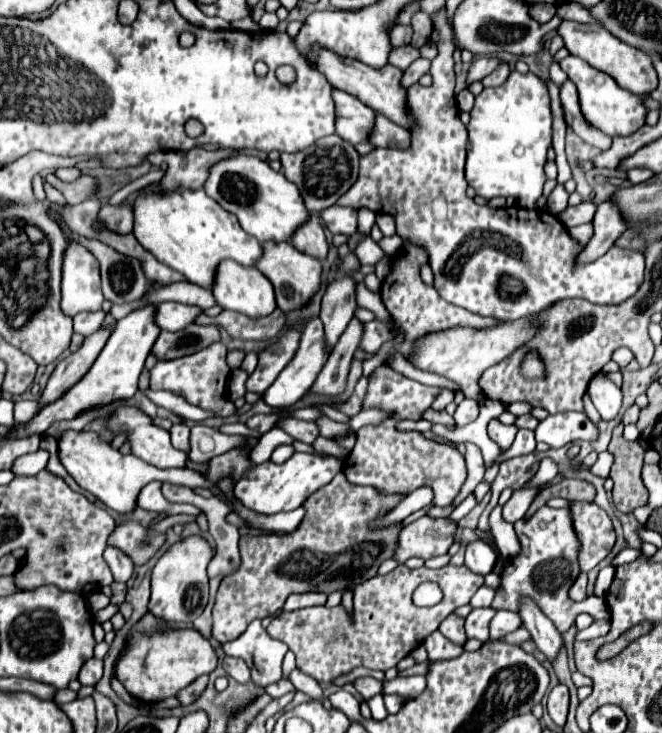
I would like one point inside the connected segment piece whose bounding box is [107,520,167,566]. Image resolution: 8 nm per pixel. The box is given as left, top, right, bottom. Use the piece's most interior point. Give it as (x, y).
(138, 543)

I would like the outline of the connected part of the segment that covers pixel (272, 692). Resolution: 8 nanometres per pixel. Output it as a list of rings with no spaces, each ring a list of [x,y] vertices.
[[[285,678],[279,680],[279,682],[275,682],[275,684],[269,684],[269,686],[265,688],[265,692],[267,692],[271,698],[279,698],[279,696],[291,692],[291,690],[295,690],[295,688],[293,688],[293,684],[291,684],[289,680],[285,680]]]

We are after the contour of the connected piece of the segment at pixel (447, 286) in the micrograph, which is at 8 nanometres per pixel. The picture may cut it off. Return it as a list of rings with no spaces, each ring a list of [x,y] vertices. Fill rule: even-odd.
[[[445,10],[433,16],[433,24],[441,32],[441,42],[437,44],[439,56],[431,62],[433,84],[429,88],[413,84],[407,88],[407,112],[413,116],[411,144],[409,148],[375,148],[359,160],[359,178],[339,198],[339,206],[349,208],[369,208],[375,214],[389,214],[395,220],[397,236],[413,246],[421,246],[427,252],[429,266],[433,270],[433,288],[449,304],[461,306],[479,316],[493,316],[499,320],[515,320],[535,314],[551,302],[565,298],[585,298],[595,304],[619,304],[627,300],[643,284],[643,254],[631,248],[611,246],[607,254],[595,262],[575,264],[576,257],[583,252],[583,246],[571,238],[567,228],[547,210],[527,210],[519,206],[511,208],[487,208],[475,204],[467,198],[467,182],[463,174],[465,166],[465,142],[467,130],[459,120],[459,108],[455,102],[455,72],[453,72],[453,42],[451,28],[445,20]]]

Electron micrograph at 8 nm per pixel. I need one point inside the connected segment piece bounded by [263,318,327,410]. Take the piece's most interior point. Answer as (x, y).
(292, 384)

